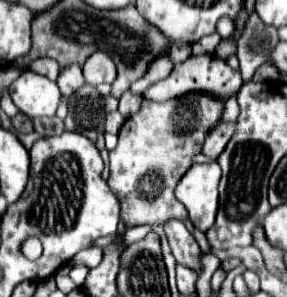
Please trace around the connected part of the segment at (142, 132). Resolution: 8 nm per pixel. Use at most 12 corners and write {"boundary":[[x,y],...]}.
{"boundary":[[144,100],[110,152],[126,228],[188,218],[174,188],[222,116]]}

